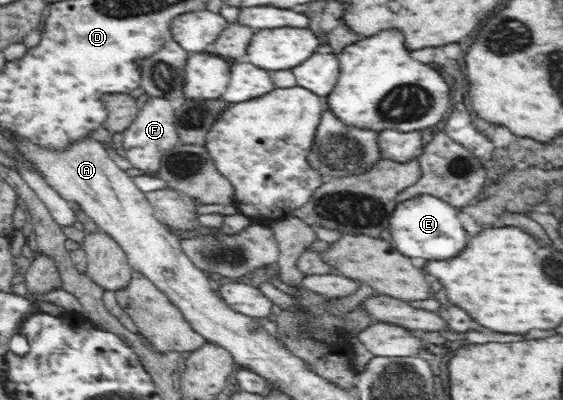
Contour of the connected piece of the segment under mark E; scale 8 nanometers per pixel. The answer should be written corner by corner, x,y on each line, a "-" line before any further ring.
419,195
395,206
388,229
393,242
405,256
425,260
447,260
457,256
467,246
467,232
461,225
458,209
439,197

